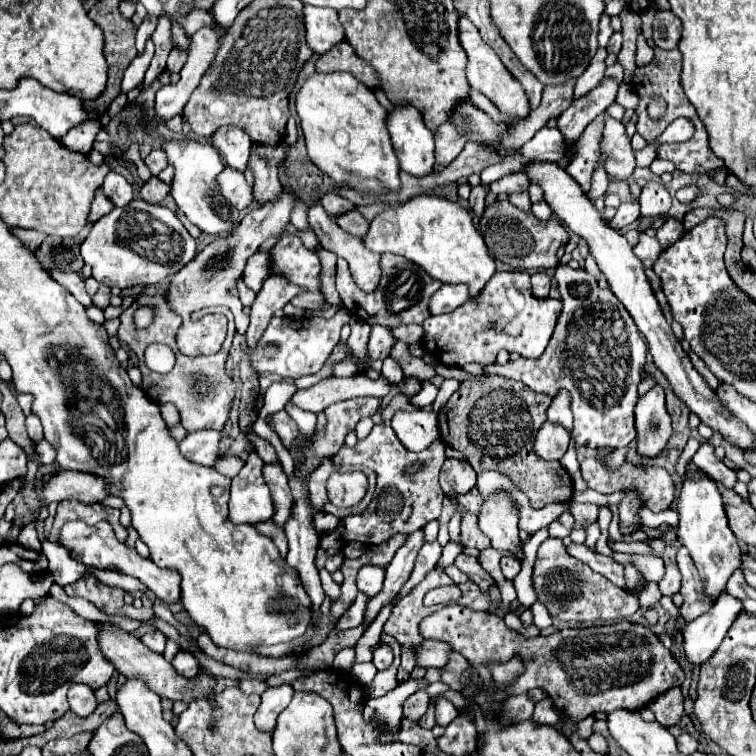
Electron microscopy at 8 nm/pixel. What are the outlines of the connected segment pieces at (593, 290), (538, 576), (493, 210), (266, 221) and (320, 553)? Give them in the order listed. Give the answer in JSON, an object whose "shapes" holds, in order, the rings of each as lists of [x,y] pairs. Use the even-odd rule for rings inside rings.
{"shapes":[[[[568,265],[556,267],[556,281],[562,295],[562,315],[558,317],[558,325],[554,329],[554,335],[540,359],[516,359],[508,361],[506,365],[488,365],[486,373],[490,375],[502,375],[514,381],[522,381],[536,393],[546,393],[550,397],[556,397],[560,389],[566,389],[570,393],[570,407],[574,413],[574,439],[576,445],[590,447],[590,449],[602,449],[602,447],[626,447],[634,437],[634,405],[638,401],[638,383],[640,383],[640,369],[646,363],[646,343],[632,321],[630,313],[624,309],[624,305],[616,299],[616,295],[610,289],[600,289],[594,275],[590,275],[586,269],[570,269]]],[[[546,539],[538,547],[538,559],[534,565],[534,589],[538,593],[538,601],[548,607],[552,617],[570,623],[586,623],[586,621],[612,621],[626,619],[638,611],[638,597],[616,587],[600,573],[592,571],[586,563],[568,555],[562,539]]],[[[494,201],[486,207],[482,219],[480,219],[480,233],[486,241],[486,247],[494,259],[500,259],[502,263],[508,263],[510,267],[524,271],[524,269],[552,269],[558,265],[556,251],[568,243],[570,235],[566,227],[556,219],[548,219],[542,223],[532,213],[524,213],[522,209],[514,207],[508,201]]],[[[282,191],[280,197],[274,203],[268,203],[264,207],[256,207],[250,213],[244,215],[242,223],[234,229],[234,235],[226,235],[226,239],[214,239],[210,245],[206,245],[186,267],[182,267],[170,281],[170,289],[166,291],[166,299],[170,303],[170,309],[178,315],[184,315],[184,319],[190,317],[190,313],[204,309],[206,305],[226,305],[236,319],[236,331],[240,335],[246,333],[248,327],[248,315],[242,313],[242,303],[238,299],[236,283],[242,279],[244,265],[248,257],[252,257],[264,239],[270,235],[278,235],[286,223],[290,221],[290,211],[294,203],[298,203],[302,197],[296,197],[294,193]]],[[[374,425],[374,429],[370,431],[370,435],[362,441],[356,443],[356,447],[342,447],[334,457],[332,463],[336,467],[342,465],[342,461],[352,461],[352,465],[364,465],[370,467],[376,475],[378,475],[378,485],[376,485],[376,493],[378,493],[378,505],[368,509],[362,515],[350,515],[346,519],[340,521],[340,525],[330,531],[330,533],[322,533],[320,541],[318,541],[318,551],[316,551],[316,567],[322,569],[326,559],[332,555],[338,555],[342,551],[344,545],[358,541],[366,547],[376,547],[382,541],[388,541],[392,535],[396,533],[404,533],[410,535],[416,529],[422,529],[428,521],[434,521],[440,517],[442,511],[442,487],[438,483],[438,473],[446,461],[444,455],[444,443],[438,439],[434,441],[426,451],[420,453],[412,453],[406,451],[406,447],[402,447],[402,443],[398,441],[398,437],[394,435],[392,427],[386,425]],[[414,463],[420,463],[420,471],[416,473],[408,473],[406,469]]]]}

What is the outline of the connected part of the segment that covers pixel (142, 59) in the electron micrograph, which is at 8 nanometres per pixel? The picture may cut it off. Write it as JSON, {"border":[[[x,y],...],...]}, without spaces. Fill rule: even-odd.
{"border":[[[148,37],[144,53],[138,55],[138,57],[130,63],[130,67],[123,73],[122,91],[124,91],[124,93],[128,93],[129,90],[137,88],[144,80],[145,72],[148,69],[148,65],[150,65],[150,61],[152,61],[152,57],[154,57],[154,43],[152,43],[152,39]]]}

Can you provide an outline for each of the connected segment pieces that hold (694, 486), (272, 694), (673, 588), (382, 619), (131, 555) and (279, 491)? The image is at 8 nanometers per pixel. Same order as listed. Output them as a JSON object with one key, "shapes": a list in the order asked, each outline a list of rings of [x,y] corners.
{"shapes":[[[[696,473],[692,477],[686,475],[678,495],[676,511],[678,511],[678,525],[676,525],[678,541],[690,551],[694,559],[694,565],[704,583],[704,593],[714,599],[726,589],[726,581],[742,563],[738,539],[730,531],[728,517],[724,511],[722,493],[718,491],[716,483],[708,475],[702,473]]],[[[278,685],[278,687],[266,689],[262,693],[262,703],[254,715],[256,729],[272,733],[276,727],[278,715],[288,707],[292,695],[294,695],[294,689],[290,685]]],[[[676,563],[666,565],[666,573],[660,581],[660,591],[662,591],[662,595],[674,595],[680,591],[680,571],[678,571]]],[[[397,596],[387,606],[381,609],[372,625],[370,625],[363,636],[358,640],[355,646],[355,663],[372,661],[373,653],[371,649],[379,643],[383,626],[391,614],[396,599]]],[[[68,521],[62,527],[62,537],[60,537],[60,545],[64,545],[70,551],[70,557],[92,565],[92,567],[100,567],[100,569],[112,569],[112,571],[120,571],[126,575],[132,575],[136,579],[140,579],[160,601],[172,605],[180,601],[180,575],[174,573],[172,569],[160,569],[152,559],[144,559],[136,553],[136,549],[120,543],[110,527],[110,523],[100,521],[96,525],[88,525],[84,521]]],[[[264,463],[262,473],[264,473],[264,479],[270,487],[274,505],[276,505],[276,513],[274,513],[272,519],[274,519],[276,525],[284,527],[284,523],[290,517],[290,511],[292,511],[292,493],[290,493],[290,487],[288,487],[288,477],[282,471],[280,463]]]]}

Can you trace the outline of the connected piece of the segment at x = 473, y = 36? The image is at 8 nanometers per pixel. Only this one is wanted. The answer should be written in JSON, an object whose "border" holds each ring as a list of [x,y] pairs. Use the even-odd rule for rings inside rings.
{"border":[[[460,15],[458,31],[460,31],[460,43],[462,43],[462,47],[464,47],[466,55],[468,55],[466,77],[468,77],[470,85],[474,89],[478,89],[480,93],[484,93],[506,117],[510,117],[510,119],[526,119],[530,115],[530,103],[528,103],[528,95],[526,95],[524,87],[514,79],[514,75],[510,75],[510,71],[498,59],[496,51],[482,41],[476,25],[466,15]]]}

